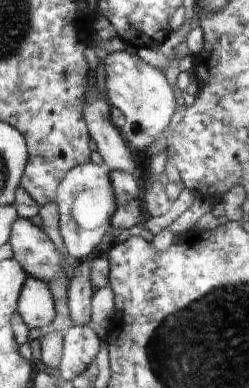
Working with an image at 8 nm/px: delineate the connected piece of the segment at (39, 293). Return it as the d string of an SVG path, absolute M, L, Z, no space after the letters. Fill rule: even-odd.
M35 277L27 280L23 298L21 298L21 313L25 322L31 328L41 328L46 331L53 327L58 317L58 303L48 282Z

